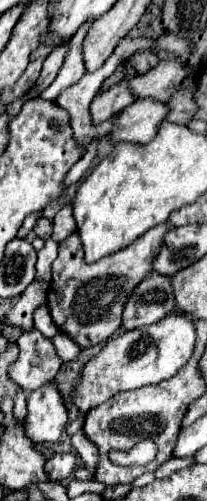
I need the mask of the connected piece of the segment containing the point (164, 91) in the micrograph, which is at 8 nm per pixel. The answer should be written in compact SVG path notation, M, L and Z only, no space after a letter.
M170 58L158 62L146 74L136 74L130 78L130 92L134 98L152 98L158 102L168 102L184 80L184 62L180 58Z

